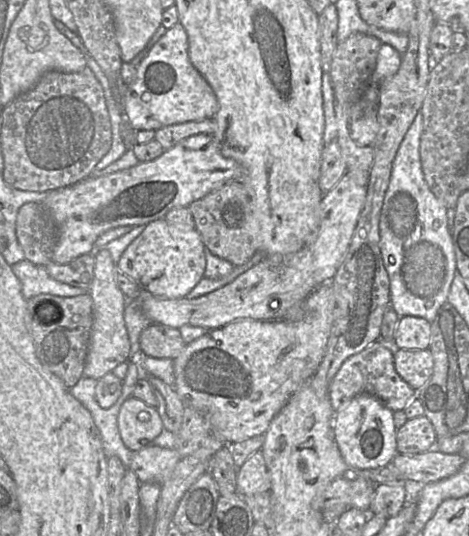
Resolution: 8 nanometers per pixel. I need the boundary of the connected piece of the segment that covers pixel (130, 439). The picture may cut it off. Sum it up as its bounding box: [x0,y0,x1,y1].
[118,396,164,452]

